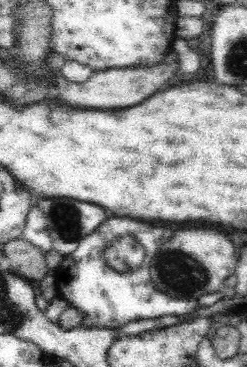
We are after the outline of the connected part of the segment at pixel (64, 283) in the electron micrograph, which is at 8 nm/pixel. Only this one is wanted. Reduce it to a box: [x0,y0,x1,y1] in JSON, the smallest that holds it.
[56,214,197,329]

